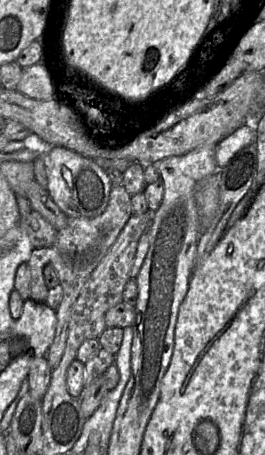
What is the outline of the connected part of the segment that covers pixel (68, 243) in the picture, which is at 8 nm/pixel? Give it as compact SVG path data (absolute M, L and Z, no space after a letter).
M123 185L111 186L107 207L101 215L95 218L68 217L66 227L57 230L56 240L50 247L33 249L27 262L30 270L30 299L41 303L46 301L49 289L45 284L43 269L47 265L51 265L55 269L63 289L63 297L56 310L57 325L54 340L45 355L52 369L58 365L65 350L72 305L77 300L90 275L114 244L131 216L131 195Z

